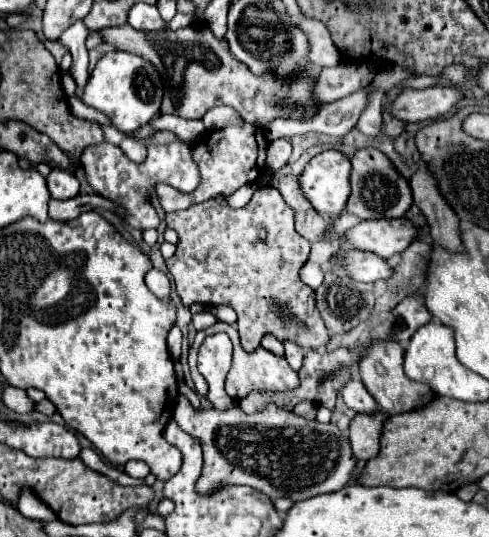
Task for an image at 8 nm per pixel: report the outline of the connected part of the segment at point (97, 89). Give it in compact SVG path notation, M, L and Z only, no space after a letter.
M114 50L114 52L106 52L98 60L96 68L90 72L90 78L80 98L86 106L106 114L112 126L128 134L144 126L158 112L162 102L162 84L160 84L158 72L154 70L154 66L150 66L150 62L130 52Z

